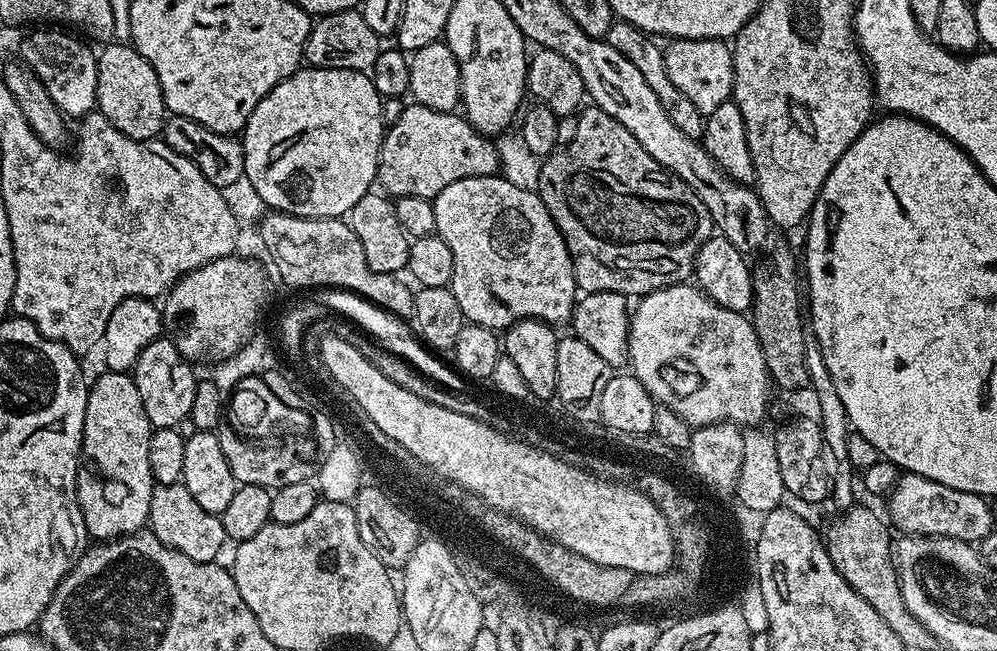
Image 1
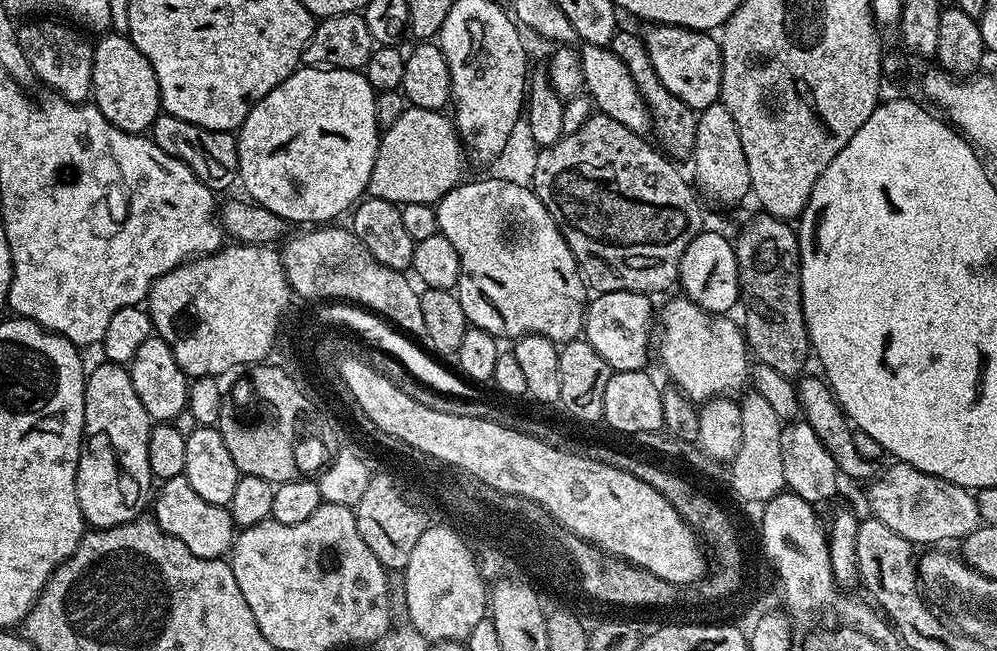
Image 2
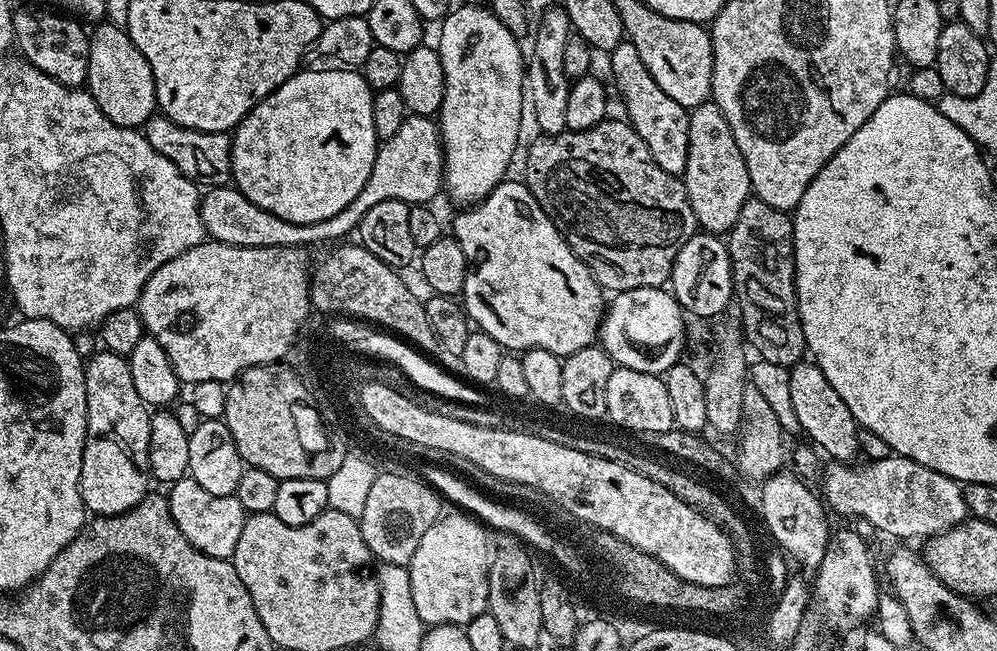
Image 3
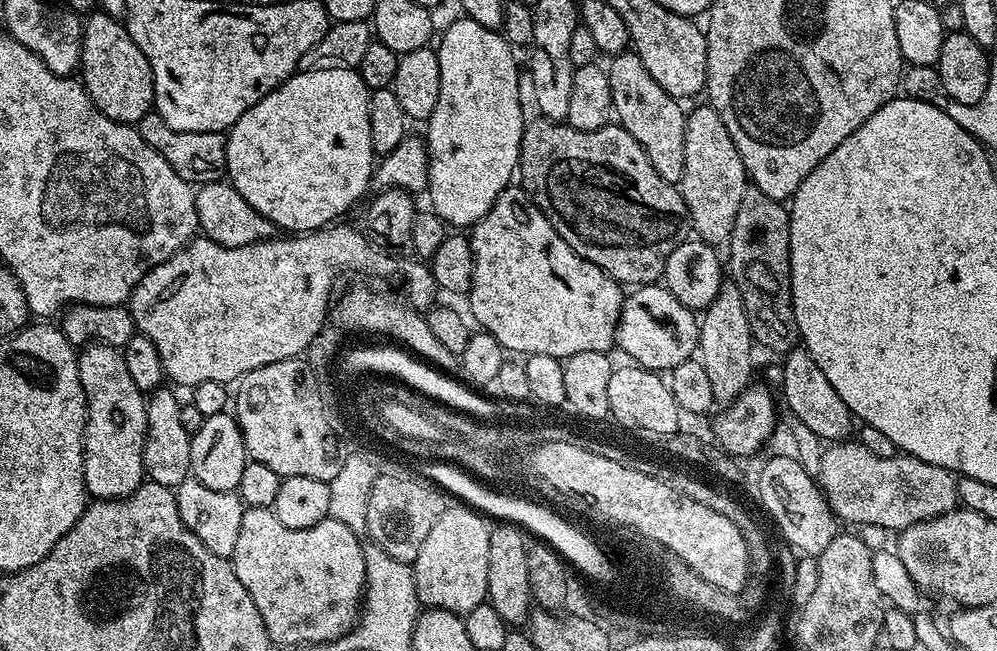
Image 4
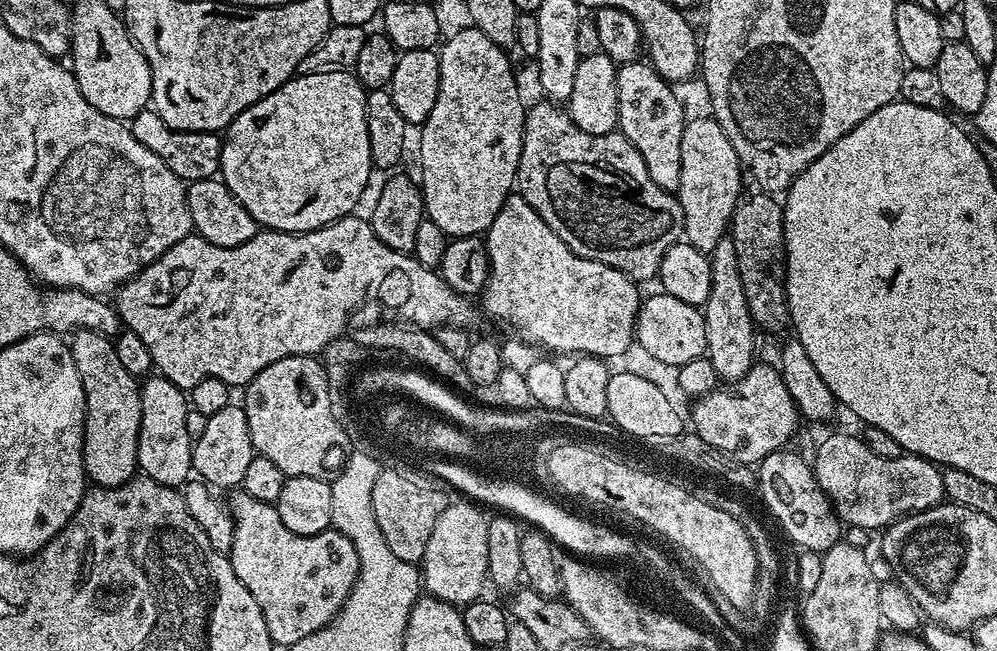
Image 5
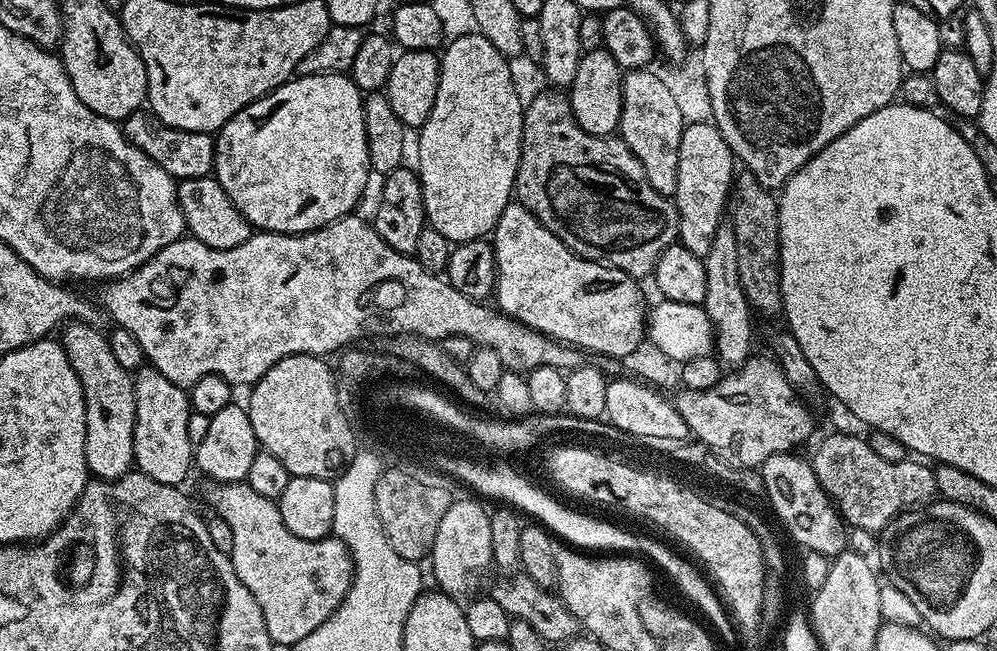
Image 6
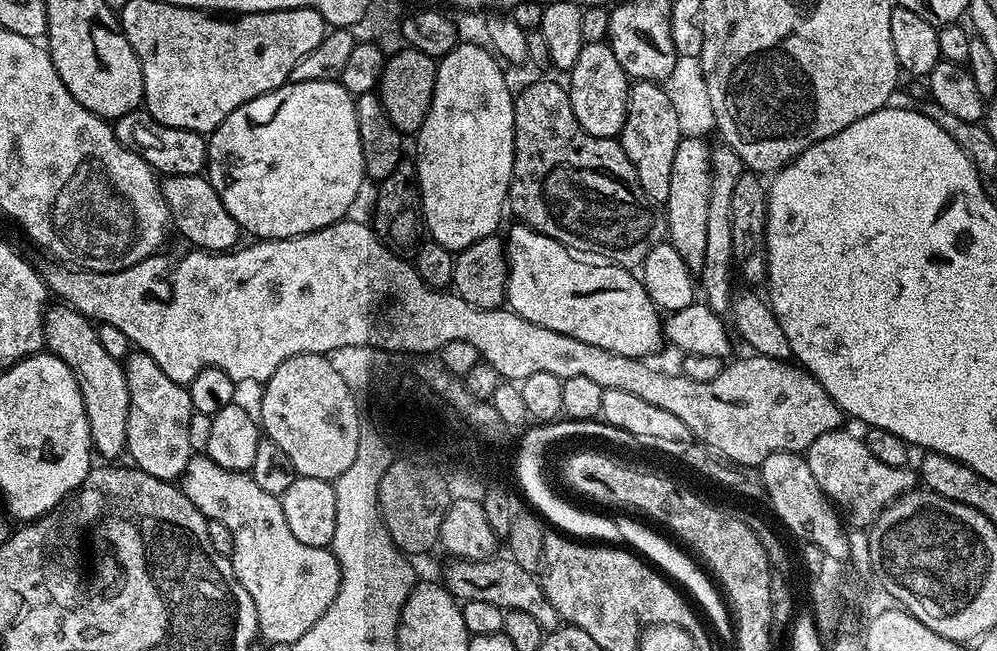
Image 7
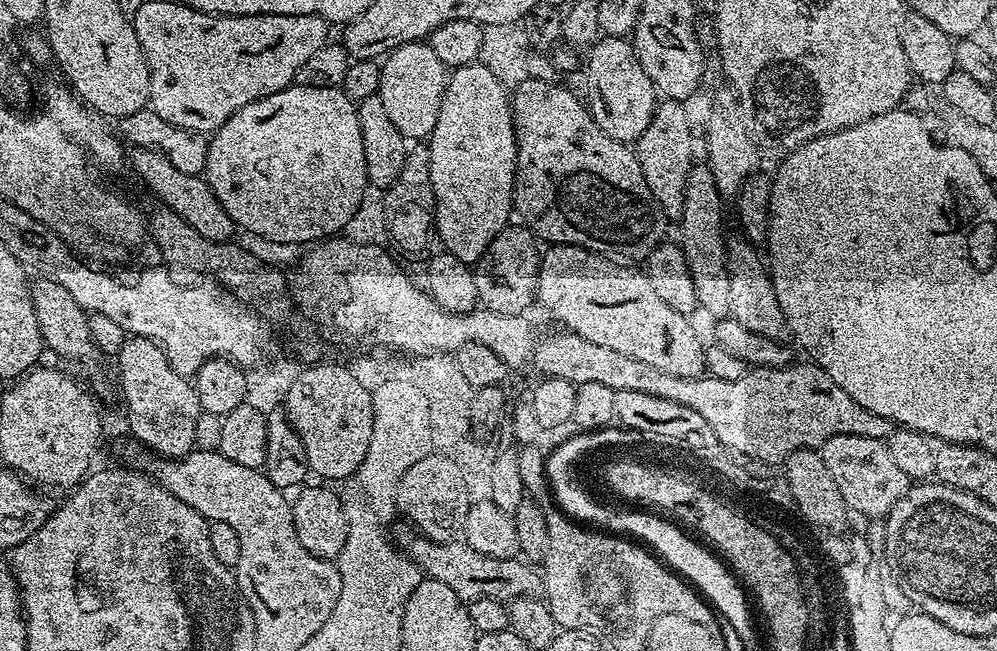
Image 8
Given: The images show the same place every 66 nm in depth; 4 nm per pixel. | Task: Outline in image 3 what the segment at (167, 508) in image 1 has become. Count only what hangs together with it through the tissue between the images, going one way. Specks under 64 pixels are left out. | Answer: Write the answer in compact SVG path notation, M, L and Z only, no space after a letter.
M189 475L174 481L166 495L170 514L178 530L186 534L186 542L190 542L190 546L202 550L202 554L210 558L231 560L238 546L238 538L242 538L242 526L246 519L244 507L238 502L236 495L210 494L202 486L198 486L198 482L194 482L194 478Z

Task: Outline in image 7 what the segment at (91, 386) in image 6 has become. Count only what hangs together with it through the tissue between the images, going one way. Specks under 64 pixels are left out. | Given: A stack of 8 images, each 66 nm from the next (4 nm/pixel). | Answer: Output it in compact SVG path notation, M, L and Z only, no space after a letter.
M63 302L57 303L57 305L57 308L49 307L44 312L44 348L51 352L52 355L62 358L62 362L66 362L66 366L70 366L70 370L78 382L82 402L86 406L86 418L90 422L93 449L99 455L101 452L104 456L121 455L123 457L128 447L128 434L130 431L128 423L130 398L128 397L124 365L121 361L110 358L110 354L106 354L102 342L98 342L97 325L89 317L81 316L79 312L75 312L73 308L68 307Z

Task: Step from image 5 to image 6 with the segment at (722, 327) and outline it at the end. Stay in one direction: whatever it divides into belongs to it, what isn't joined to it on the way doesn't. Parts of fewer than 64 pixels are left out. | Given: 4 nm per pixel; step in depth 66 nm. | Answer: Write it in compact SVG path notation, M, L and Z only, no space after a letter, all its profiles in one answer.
M721 222L714 230L714 240L710 250L702 257L706 274L706 294L702 310L708 315L714 333L714 352L721 365L739 366L753 355L752 320L748 299L738 278L738 246L734 239L734 226L730 222Z

